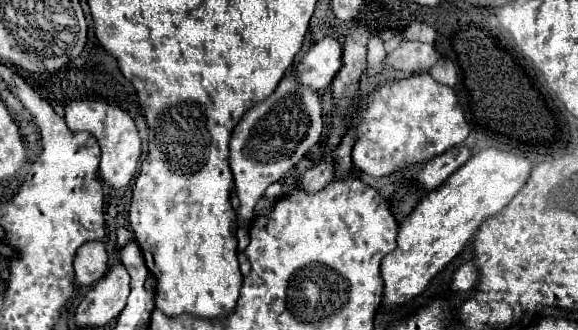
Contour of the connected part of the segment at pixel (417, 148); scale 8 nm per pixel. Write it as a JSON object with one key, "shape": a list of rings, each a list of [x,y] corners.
{"shape":[[[415,73],[399,79],[389,87],[377,87],[369,95],[361,95],[369,105],[361,115],[357,139],[353,145],[353,163],[373,177],[389,175],[409,163],[421,163],[465,141],[470,132],[457,97],[449,85],[437,83],[429,73]]]}

